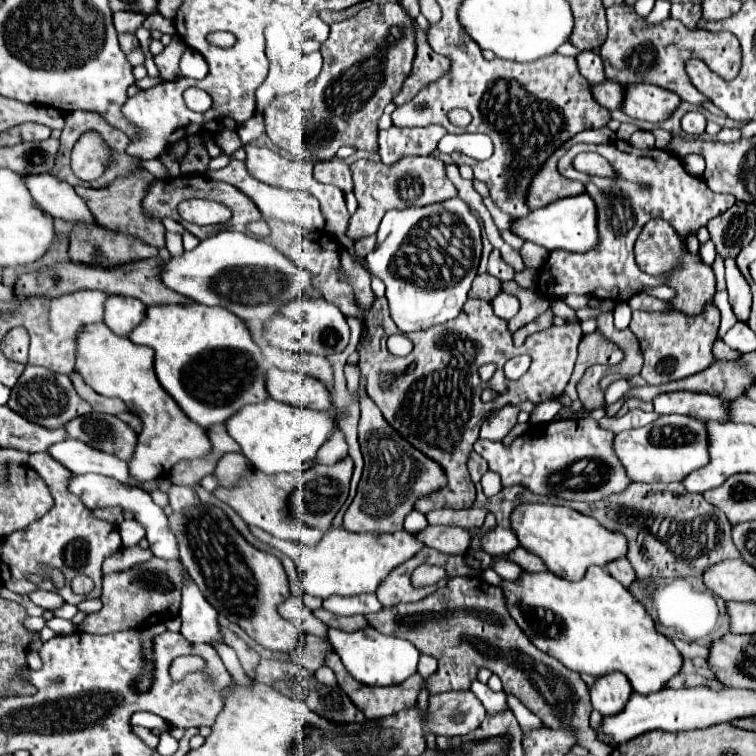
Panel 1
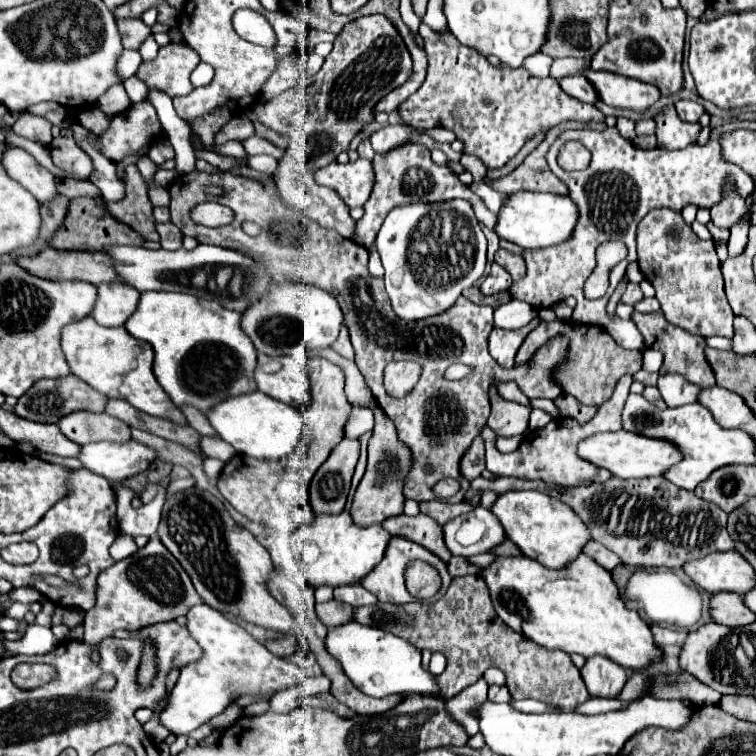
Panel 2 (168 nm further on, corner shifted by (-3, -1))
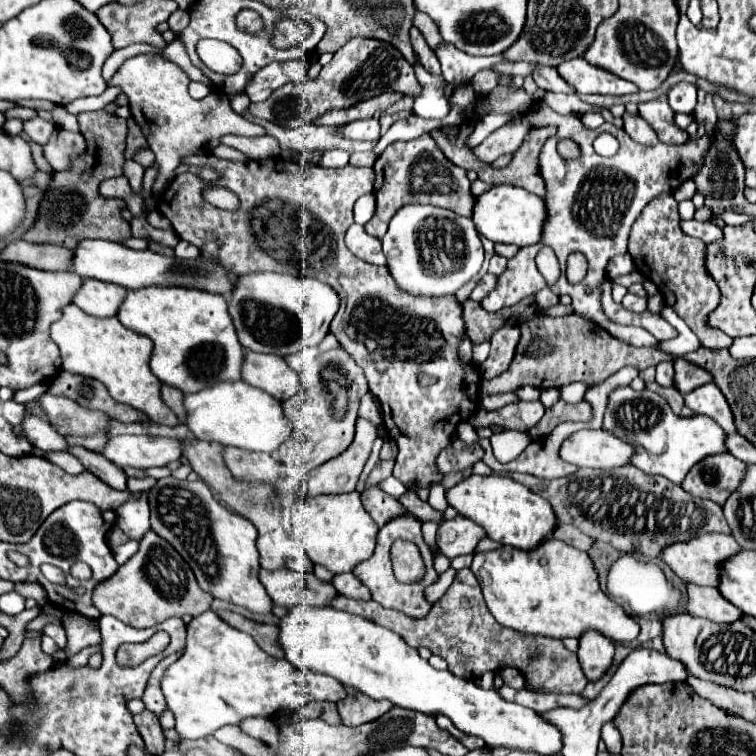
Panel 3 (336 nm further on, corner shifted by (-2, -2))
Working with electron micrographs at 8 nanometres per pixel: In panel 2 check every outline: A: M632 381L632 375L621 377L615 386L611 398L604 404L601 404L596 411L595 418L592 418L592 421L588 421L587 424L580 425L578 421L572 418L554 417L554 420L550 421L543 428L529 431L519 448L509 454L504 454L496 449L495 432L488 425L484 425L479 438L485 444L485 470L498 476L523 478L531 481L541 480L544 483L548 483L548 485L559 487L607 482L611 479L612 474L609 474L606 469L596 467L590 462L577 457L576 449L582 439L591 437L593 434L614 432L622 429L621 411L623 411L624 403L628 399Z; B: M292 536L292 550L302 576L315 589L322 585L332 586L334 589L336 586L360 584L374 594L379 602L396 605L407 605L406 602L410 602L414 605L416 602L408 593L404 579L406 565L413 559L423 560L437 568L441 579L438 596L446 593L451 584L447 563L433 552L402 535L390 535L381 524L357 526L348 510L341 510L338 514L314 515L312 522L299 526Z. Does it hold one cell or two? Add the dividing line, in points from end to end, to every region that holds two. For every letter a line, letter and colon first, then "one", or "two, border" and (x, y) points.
A: one
B: two, border (391, 535), (380, 560), (359, 580), (359, 583)

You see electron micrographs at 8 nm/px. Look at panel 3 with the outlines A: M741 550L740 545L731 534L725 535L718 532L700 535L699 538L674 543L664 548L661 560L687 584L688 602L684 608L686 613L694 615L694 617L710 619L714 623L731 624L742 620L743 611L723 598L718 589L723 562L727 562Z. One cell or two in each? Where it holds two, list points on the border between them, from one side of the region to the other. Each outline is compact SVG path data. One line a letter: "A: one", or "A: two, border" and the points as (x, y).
A: two, border (687, 584), (690, 582), (717, 587)

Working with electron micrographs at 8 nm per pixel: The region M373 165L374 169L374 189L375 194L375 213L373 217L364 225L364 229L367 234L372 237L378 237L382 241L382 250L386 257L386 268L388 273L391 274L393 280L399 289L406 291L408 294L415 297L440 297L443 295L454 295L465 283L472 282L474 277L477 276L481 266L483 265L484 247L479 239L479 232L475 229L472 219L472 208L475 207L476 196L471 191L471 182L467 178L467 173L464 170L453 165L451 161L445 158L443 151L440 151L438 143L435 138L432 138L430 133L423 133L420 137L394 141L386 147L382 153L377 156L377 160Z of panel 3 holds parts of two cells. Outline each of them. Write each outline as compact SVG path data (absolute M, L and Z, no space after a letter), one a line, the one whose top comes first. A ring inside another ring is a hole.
M430 133L411 140L394 141L377 156L374 164L375 213L364 225L366 233L372 237L381 240L395 212L409 204L429 204L472 218L476 196L471 191L467 173L445 158Z
M409 204L395 212L381 238L386 268L399 289L415 297L454 295L465 283L472 282L483 265L484 247L473 219L429 204Z

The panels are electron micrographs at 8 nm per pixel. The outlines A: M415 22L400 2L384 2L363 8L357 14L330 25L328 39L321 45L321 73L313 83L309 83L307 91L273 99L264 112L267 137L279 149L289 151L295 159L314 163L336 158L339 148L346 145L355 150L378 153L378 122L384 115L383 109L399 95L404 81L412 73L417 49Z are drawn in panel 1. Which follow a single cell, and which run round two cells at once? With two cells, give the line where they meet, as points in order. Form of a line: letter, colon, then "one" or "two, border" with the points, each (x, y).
A: one

